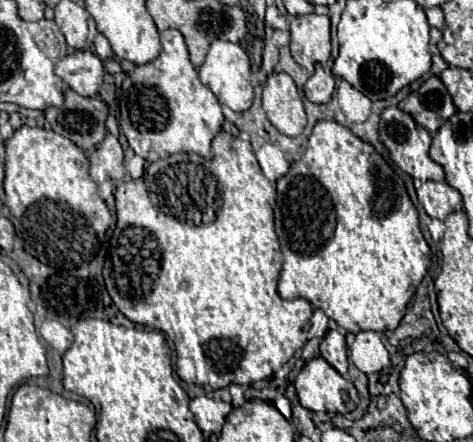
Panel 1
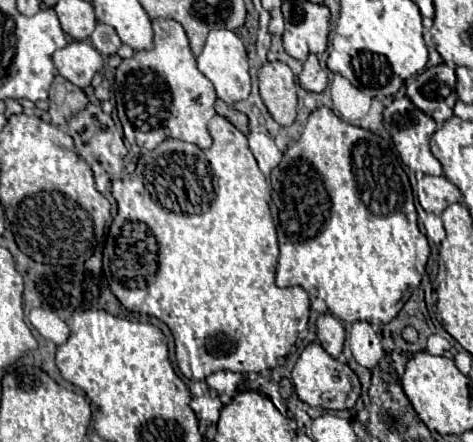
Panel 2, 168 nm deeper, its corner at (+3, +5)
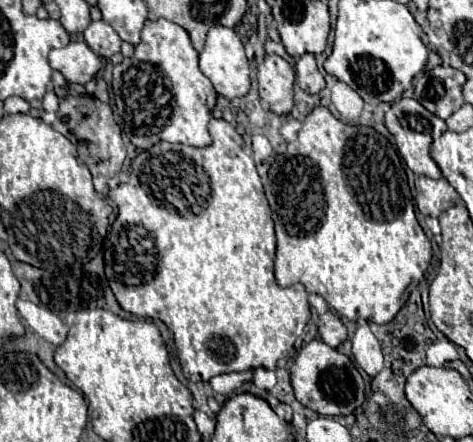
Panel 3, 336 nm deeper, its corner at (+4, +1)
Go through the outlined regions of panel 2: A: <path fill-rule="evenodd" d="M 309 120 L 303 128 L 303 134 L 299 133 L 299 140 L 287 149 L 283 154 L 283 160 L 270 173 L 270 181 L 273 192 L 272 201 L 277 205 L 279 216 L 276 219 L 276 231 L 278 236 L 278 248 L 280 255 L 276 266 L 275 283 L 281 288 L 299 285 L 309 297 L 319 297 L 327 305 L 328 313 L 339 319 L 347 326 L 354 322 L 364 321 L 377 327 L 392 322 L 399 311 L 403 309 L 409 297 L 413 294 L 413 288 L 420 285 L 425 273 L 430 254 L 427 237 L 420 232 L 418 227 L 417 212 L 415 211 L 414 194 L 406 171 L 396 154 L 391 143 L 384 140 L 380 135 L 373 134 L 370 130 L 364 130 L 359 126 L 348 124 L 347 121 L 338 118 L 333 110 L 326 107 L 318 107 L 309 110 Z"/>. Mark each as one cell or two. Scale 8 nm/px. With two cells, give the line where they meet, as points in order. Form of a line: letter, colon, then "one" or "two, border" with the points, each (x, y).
A: one

